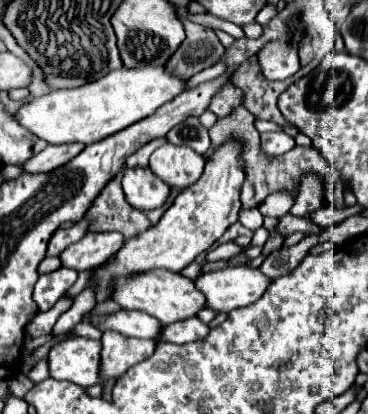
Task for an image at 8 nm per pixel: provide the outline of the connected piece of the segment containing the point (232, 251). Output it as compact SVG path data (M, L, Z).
M224 243L224 245L218 245L216 249L208 251L208 255L206 255L206 261L218 261L218 259L230 259L230 257L238 255L240 251L242 251L242 249L240 249L238 245L234 245L234 243Z

